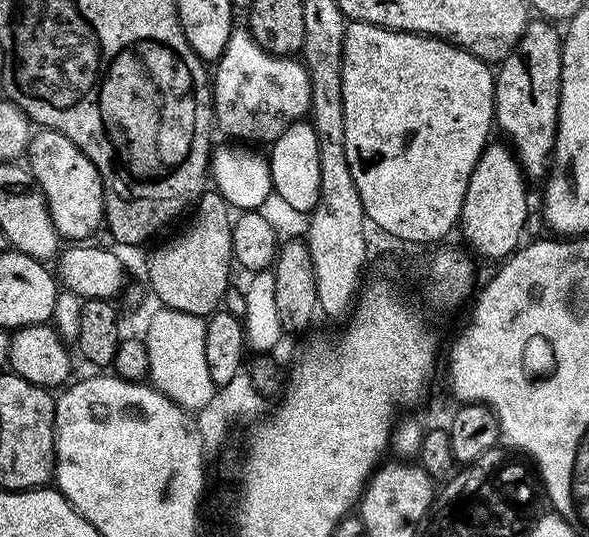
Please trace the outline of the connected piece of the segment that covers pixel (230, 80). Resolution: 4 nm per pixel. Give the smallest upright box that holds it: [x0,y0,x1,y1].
[211,26,311,145]

